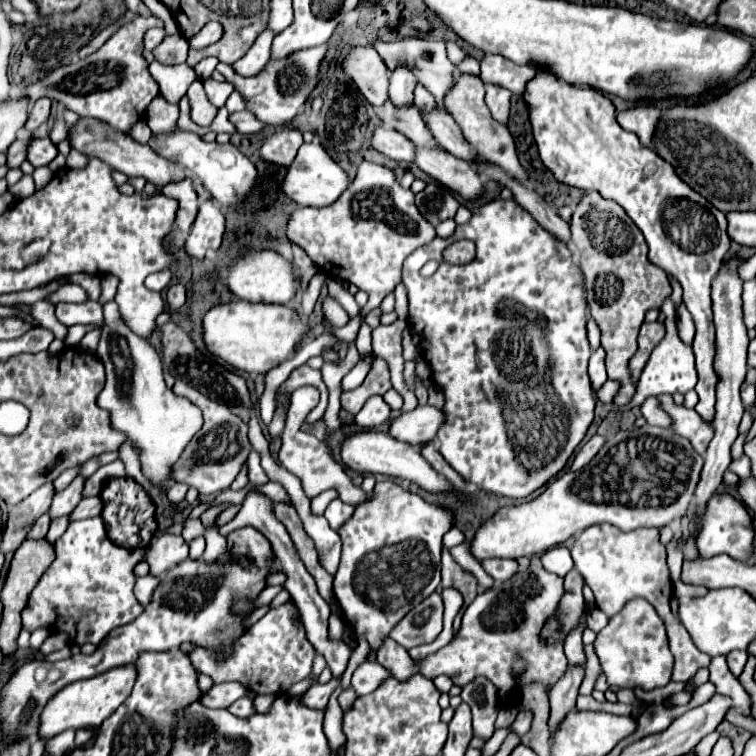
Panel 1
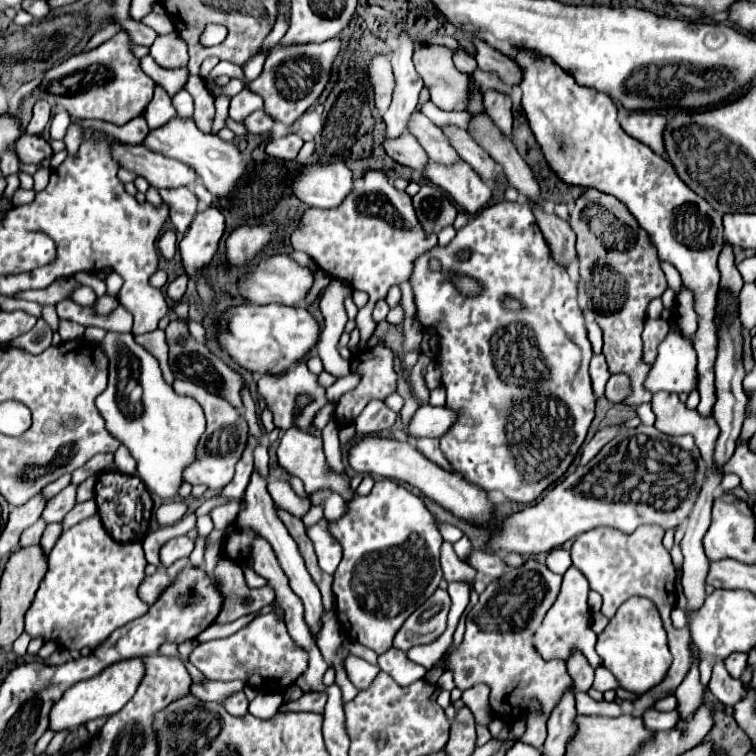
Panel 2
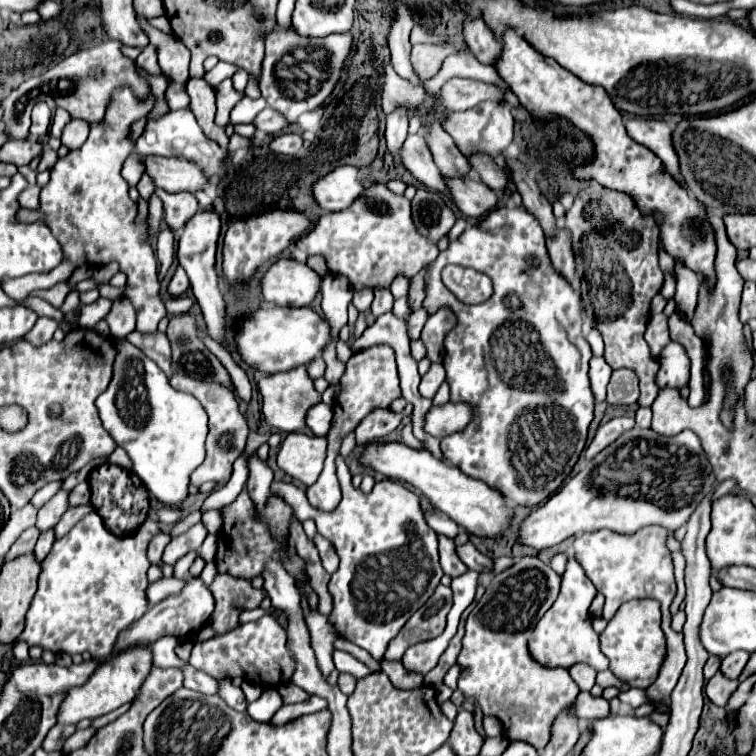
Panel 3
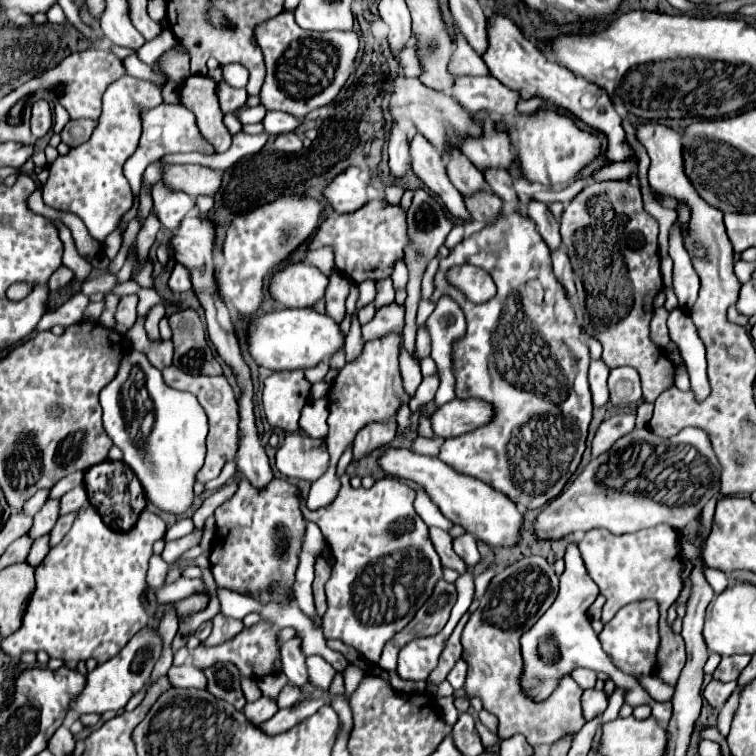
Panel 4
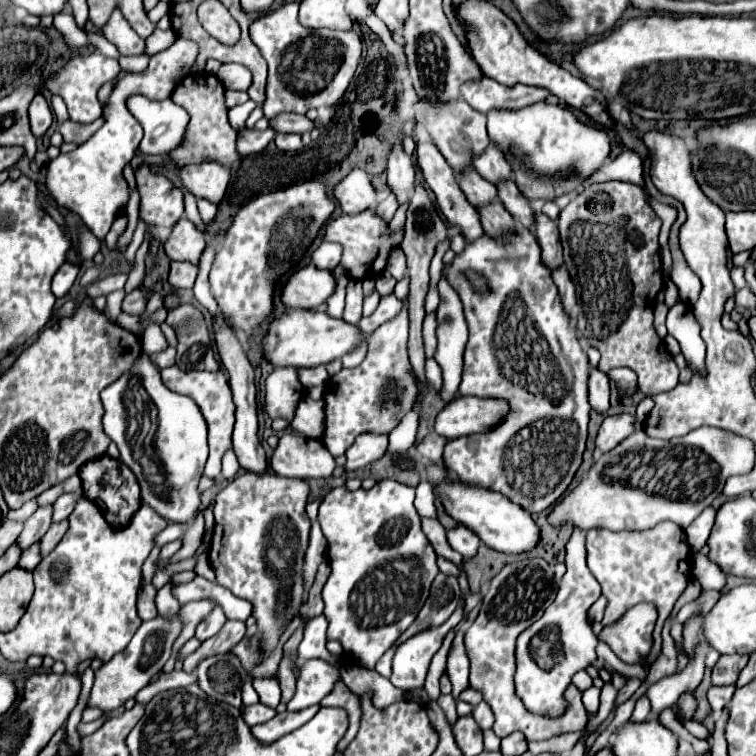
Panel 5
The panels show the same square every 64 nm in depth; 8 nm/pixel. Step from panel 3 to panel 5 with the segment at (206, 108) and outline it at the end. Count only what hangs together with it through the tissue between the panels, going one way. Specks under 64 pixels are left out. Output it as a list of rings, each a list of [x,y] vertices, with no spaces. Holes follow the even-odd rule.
[[[194,72],[186,76],[178,88],[170,96],[176,104],[184,106],[184,110],[190,114],[190,122],[186,126],[186,138],[182,140],[182,146],[178,146],[168,158],[176,164],[176,168],[188,166],[188,164],[200,164],[200,162],[218,162],[218,164],[232,164],[238,162],[242,156],[236,150],[236,138],[238,132],[228,122],[228,106],[226,106],[226,88],[224,84],[208,72]]]

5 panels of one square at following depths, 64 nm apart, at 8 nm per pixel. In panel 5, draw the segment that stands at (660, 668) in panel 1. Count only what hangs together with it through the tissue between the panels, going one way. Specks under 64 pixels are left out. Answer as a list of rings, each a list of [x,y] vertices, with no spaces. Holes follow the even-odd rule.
[[[636,604],[616,624],[606,626],[600,638],[614,650],[614,654],[628,662],[640,662],[652,646],[652,628],[658,614],[652,604]]]

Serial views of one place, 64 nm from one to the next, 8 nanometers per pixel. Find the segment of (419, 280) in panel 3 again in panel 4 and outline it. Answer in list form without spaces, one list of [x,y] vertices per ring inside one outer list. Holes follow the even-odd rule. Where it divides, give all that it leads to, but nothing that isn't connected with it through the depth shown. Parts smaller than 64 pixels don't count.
[[[439,257],[433,258],[424,273],[423,280],[422,280],[422,298],[421,300],[429,299],[434,292],[435,285],[434,285],[434,276],[439,267]]]

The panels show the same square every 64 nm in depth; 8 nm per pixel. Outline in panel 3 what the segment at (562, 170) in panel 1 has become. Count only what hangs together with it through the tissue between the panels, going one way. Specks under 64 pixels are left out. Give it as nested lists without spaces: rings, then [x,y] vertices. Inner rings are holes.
[[[508,28],[502,34],[502,52],[494,62],[498,76],[510,86],[518,100],[526,106],[528,112],[548,118],[550,114],[568,118],[574,126],[584,130],[596,148],[594,160],[586,166],[574,168],[574,176],[590,178],[600,182],[606,188],[622,190],[630,194],[642,214],[652,214],[660,210],[664,214],[664,224],[660,226],[660,236],[666,252],[674,258],[682,258],[688,268],[696,274],[710,278],[714,282],[714,256],[716,244],[712,228],[704,222],[706,206],[688,196],[688,192],[674,182],[672,176],[662,172],[662,162],[644,146],[636,144],[624,128],[622,114],[614,108],[606,90],[582,82],[578,76],[564,70],[556,60],[542,56],[530,42]]]

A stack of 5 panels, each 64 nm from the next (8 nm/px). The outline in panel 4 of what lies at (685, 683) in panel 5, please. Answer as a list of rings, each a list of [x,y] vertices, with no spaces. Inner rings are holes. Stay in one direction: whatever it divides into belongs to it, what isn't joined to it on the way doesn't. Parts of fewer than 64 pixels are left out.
[[[644,674],[644,676],[638,678],[638,682],[640,682],[640,686],[642,686],[656,702],[670,702],[672,696],[674,696],[674,692],[676,692],[676,684],[668,684],[668,682],[664,682],[664,680],[660,680],[658,676],[648,676],[648,674]]]

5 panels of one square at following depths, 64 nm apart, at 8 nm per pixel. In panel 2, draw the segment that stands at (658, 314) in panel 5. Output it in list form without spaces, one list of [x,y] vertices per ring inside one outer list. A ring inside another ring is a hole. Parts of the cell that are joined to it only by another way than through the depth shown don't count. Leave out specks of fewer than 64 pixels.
[[[648,318],[646,326],[644,326],[644,360],[646,362],[654,362],[654,358],[658,356],[658,346],[660,342],[666,338],[666,334],[670,332],[670,326],[664,318]]]

